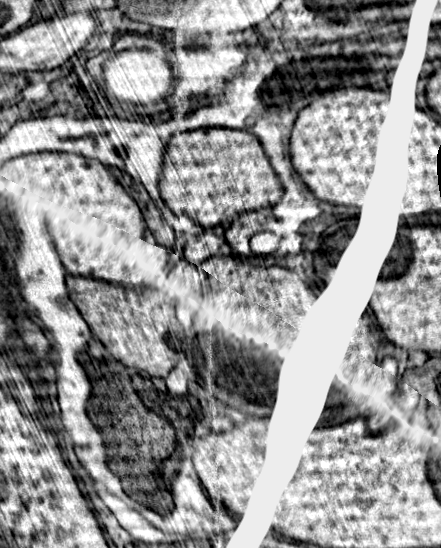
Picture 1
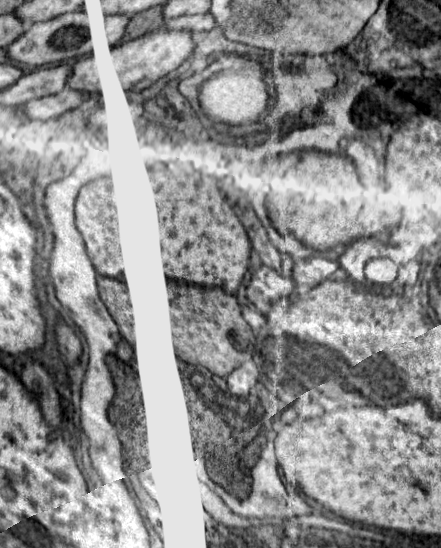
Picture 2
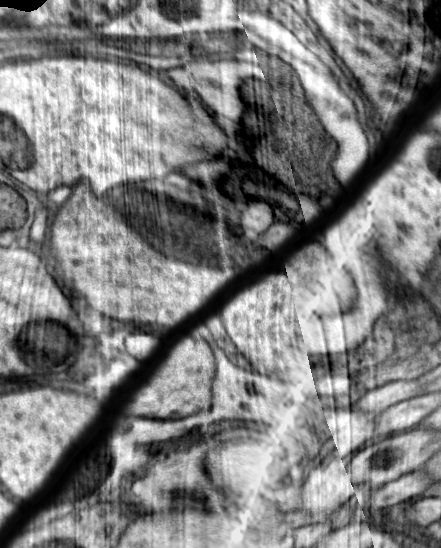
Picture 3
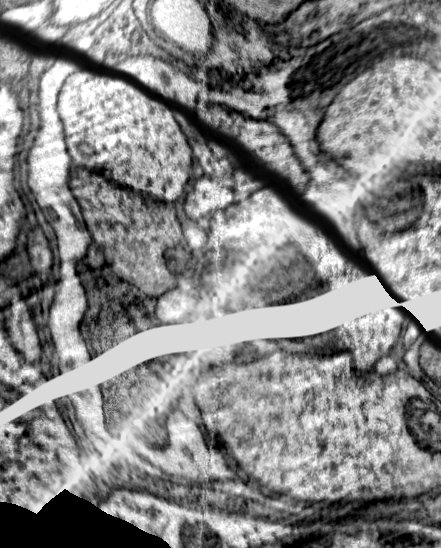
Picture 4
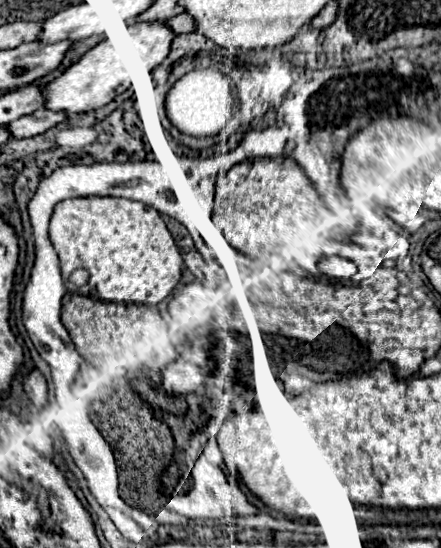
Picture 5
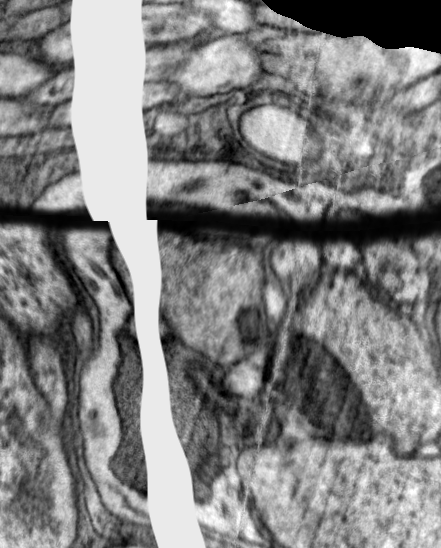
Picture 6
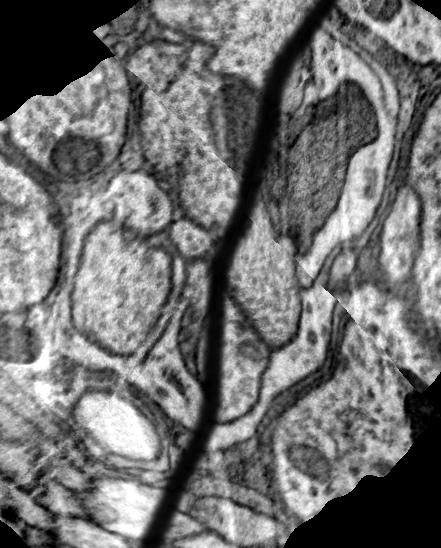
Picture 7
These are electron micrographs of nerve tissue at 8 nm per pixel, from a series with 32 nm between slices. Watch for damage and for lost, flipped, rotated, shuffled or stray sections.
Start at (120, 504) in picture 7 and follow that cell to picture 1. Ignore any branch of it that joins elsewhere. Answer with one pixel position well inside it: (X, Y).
(46, 47)

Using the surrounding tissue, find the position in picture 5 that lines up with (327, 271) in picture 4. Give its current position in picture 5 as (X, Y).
(363, 331)

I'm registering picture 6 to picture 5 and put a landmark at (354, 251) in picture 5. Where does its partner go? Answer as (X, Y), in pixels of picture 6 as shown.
(407, 258)

